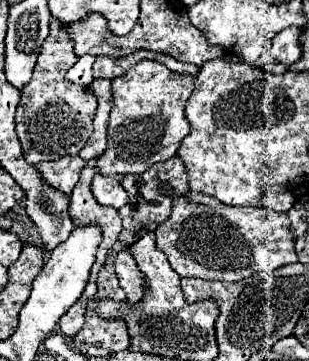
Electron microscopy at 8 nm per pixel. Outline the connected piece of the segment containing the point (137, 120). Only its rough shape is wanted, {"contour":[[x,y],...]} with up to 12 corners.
{"contour":[[149,59],[113,79],[103,175],[143,173],[189,133],[195,77]]}

